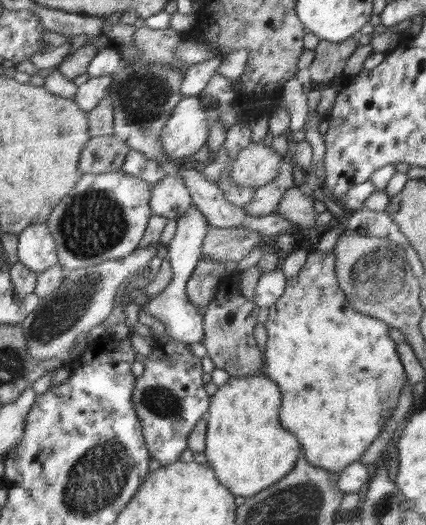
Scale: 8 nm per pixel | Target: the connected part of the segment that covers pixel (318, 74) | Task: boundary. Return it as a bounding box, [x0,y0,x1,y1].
[308,36,358,82]

